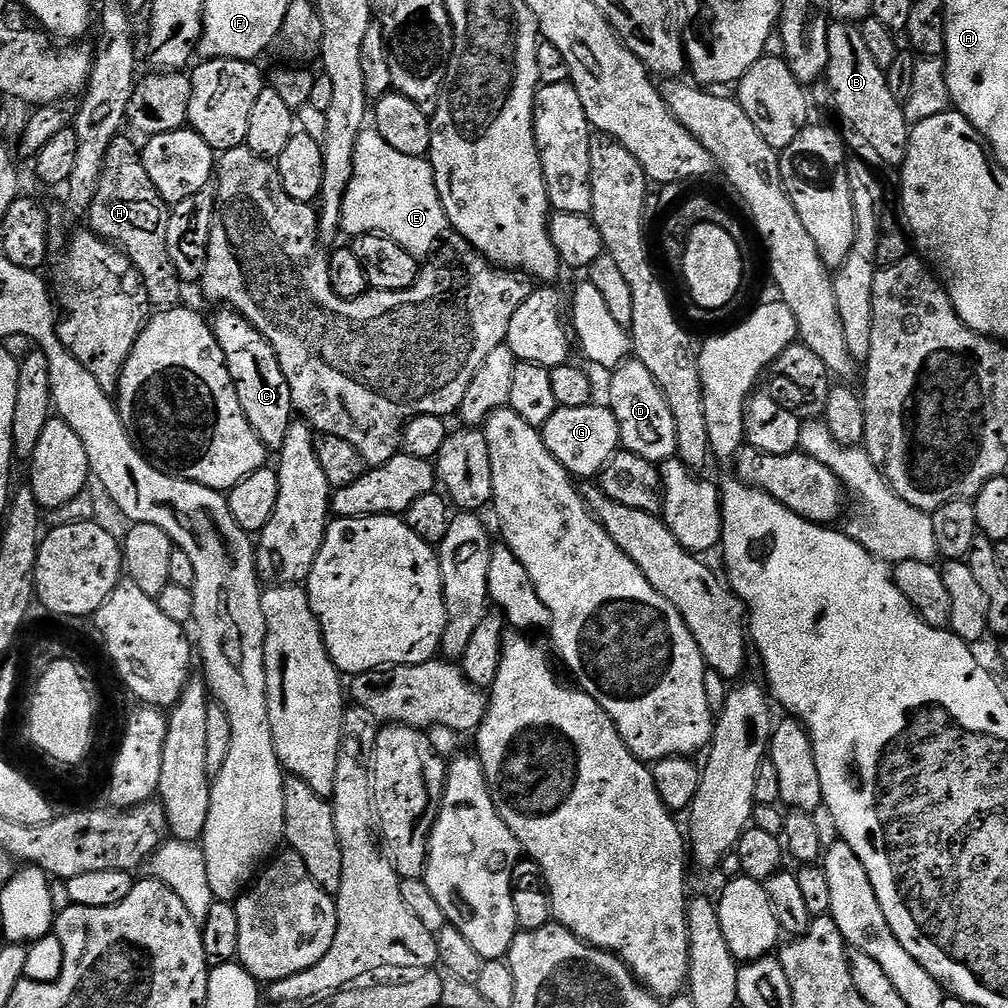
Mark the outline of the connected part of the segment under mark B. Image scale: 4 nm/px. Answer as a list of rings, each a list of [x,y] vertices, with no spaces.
[[[833,21],[827,30],[827,45],[829,57],[825,75],[833,105],[836,104],[841,116],[884,163],[896,164],[895,166],[903,165],[908,149],[910,125],[904,118],[903,107],[889,92],[886,73],[881,63],[871,57],[870,46],[862,39],[862,30],[849,21]]]

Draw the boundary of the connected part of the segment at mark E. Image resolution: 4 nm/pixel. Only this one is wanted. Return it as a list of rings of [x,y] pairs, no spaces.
[[[374,130],[361,132],[354,150],[354,174],[342,202],[340,227],[352,238],[369,234],[384,236],[398,242],[402,250],[414,257],[431,257],[441,243],[440,235],[450,228],[442,198],[438,198],[431,163],[423,156],[394,150]]]

